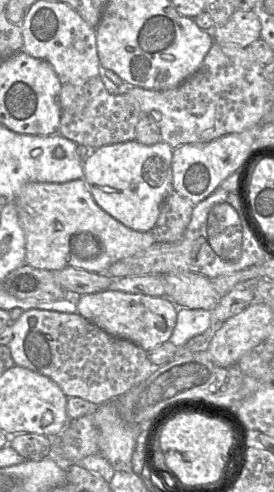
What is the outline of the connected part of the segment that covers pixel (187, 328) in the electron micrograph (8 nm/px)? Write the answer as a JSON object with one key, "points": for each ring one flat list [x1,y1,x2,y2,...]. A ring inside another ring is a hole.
{"points":[[178,308,177,321,169,342,180,348,191,338,202,334,211,326,211,311]]}

